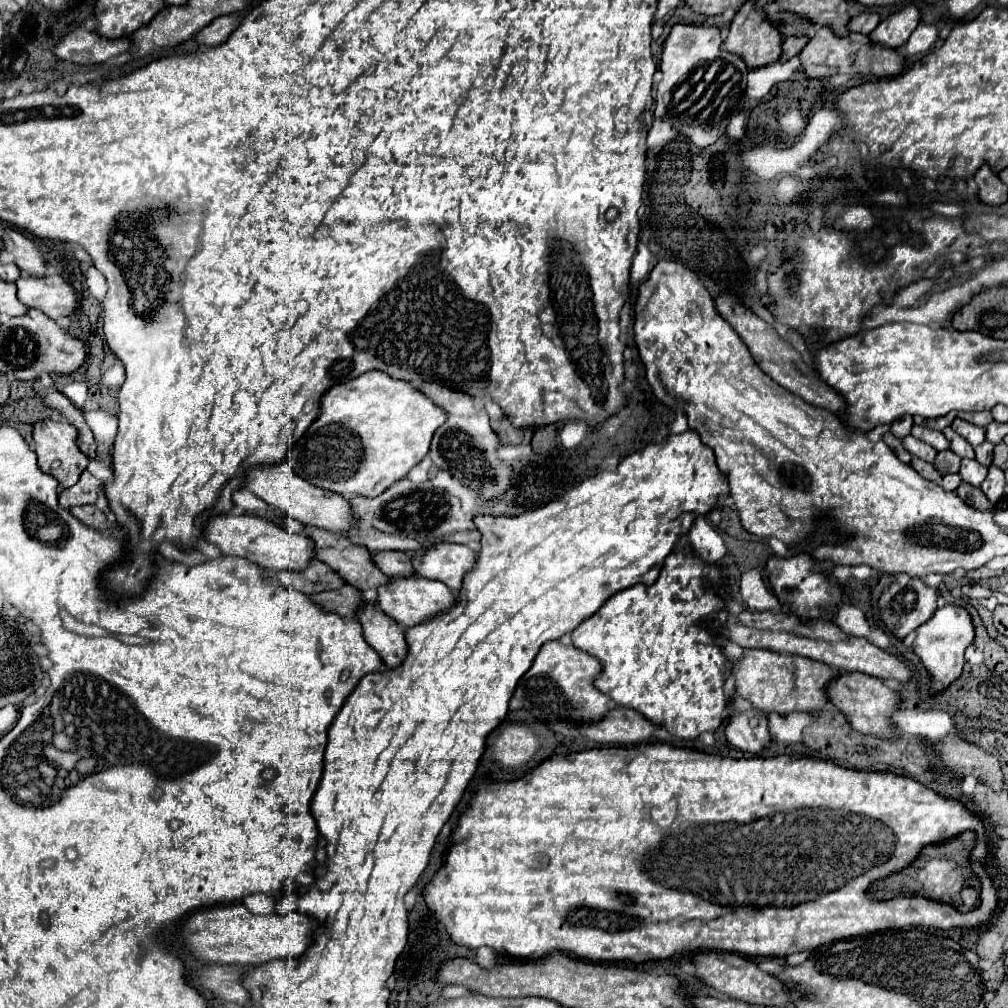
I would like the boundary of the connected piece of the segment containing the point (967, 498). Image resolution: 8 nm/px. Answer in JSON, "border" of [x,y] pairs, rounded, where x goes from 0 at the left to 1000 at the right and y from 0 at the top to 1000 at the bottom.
{"border":[[[953,479],[951,485],[949,485],[949,489],[951,489],[951,493],[953,493],[959,501],[963,501],[963,503],[967,503],[967,505],[971,505],[971,507],[985,507],[985,505],[987,505],[985,499],[981,499],[981,497],[977,495],[975,487],[973,487],[971,483],[967,483],[967,481]]]}

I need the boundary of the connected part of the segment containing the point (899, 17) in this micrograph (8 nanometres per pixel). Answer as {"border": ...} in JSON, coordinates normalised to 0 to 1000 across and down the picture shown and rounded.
{"border":[[[902,5],[890,13],[886,13],[878,21],[874,21],[870,25],[870,29],[862,35],[862,39],[872,45],[878,45],[882,49],[890,49],[890,47],[898,45],[898,39],[902,39],[902,35],[908,31],[910,23],[912,23],[912,11],[910,11],[910,7]]]}

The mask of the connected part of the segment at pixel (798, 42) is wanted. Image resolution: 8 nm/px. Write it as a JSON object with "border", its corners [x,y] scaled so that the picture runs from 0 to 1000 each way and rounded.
{"border":[[[797,35],[797,37],[781,37],[779,41],[777,41],[777,53],[775,53],[775,61],[783,61],[785,57],[789,57],[793,51],[795,51],[795,47],[801,43],[801,37]]]}

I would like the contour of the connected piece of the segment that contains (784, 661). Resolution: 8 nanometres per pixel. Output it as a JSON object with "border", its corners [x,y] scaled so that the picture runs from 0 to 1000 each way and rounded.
{"border":[[[739,644],[737,652],[727,658],[727,662],[733,660],[729,670],[729,688],[743,697],[747,697],[749,703],[755,705],[769,705],[769,707],[785,707],[785,705],[814,705],[820,697],[818,680],[824,676],[824,672],[830,670],[822,660],[795,652],[795,650],[783,650],[783,648],[769,648],[761,644]]]}

